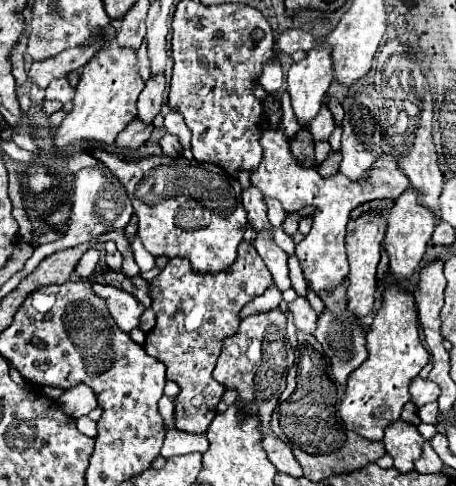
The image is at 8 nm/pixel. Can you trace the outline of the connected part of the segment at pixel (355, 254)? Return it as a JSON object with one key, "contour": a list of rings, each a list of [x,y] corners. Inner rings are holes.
{"contour":[[[369,212],[361,214],[355,220],[349,220],[347,224],[347,236],[345,236],[345,250],[349,258],[349,286],[347,286],[347,308],[357,316],[365,318],[373,312],[373,302],[375,302],[375,291],[377,288],[377,266],[381,258],[381,242],[385,236],[385,226],[387,220],[385,216],[373,218]]]}

